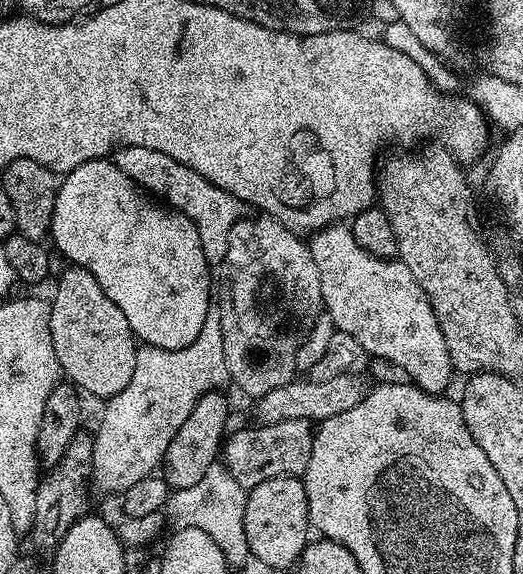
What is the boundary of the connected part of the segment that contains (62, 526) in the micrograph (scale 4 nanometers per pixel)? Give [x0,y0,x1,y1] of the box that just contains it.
[27,431,93,551]

